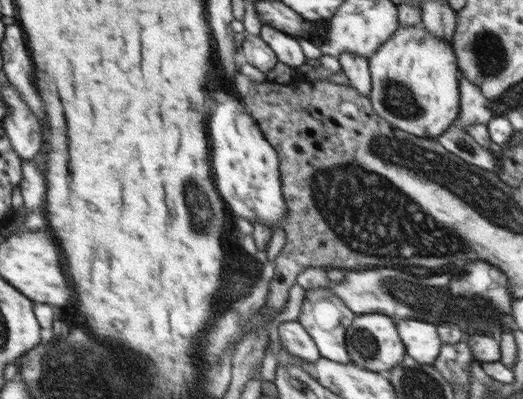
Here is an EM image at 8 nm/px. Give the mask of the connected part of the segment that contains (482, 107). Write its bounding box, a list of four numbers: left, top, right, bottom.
[455,76,493,130]

